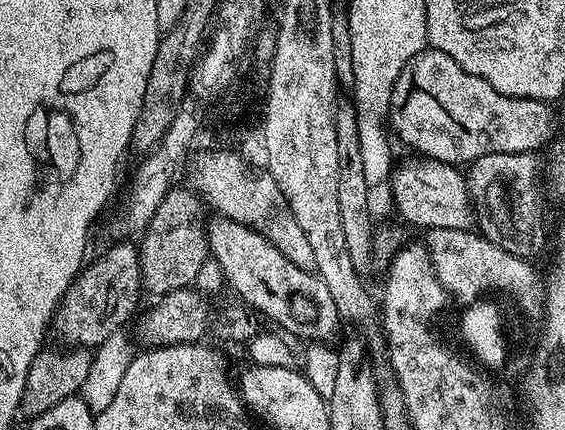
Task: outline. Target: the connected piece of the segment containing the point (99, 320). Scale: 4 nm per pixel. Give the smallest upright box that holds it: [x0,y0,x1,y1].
[52,242,144,348]

